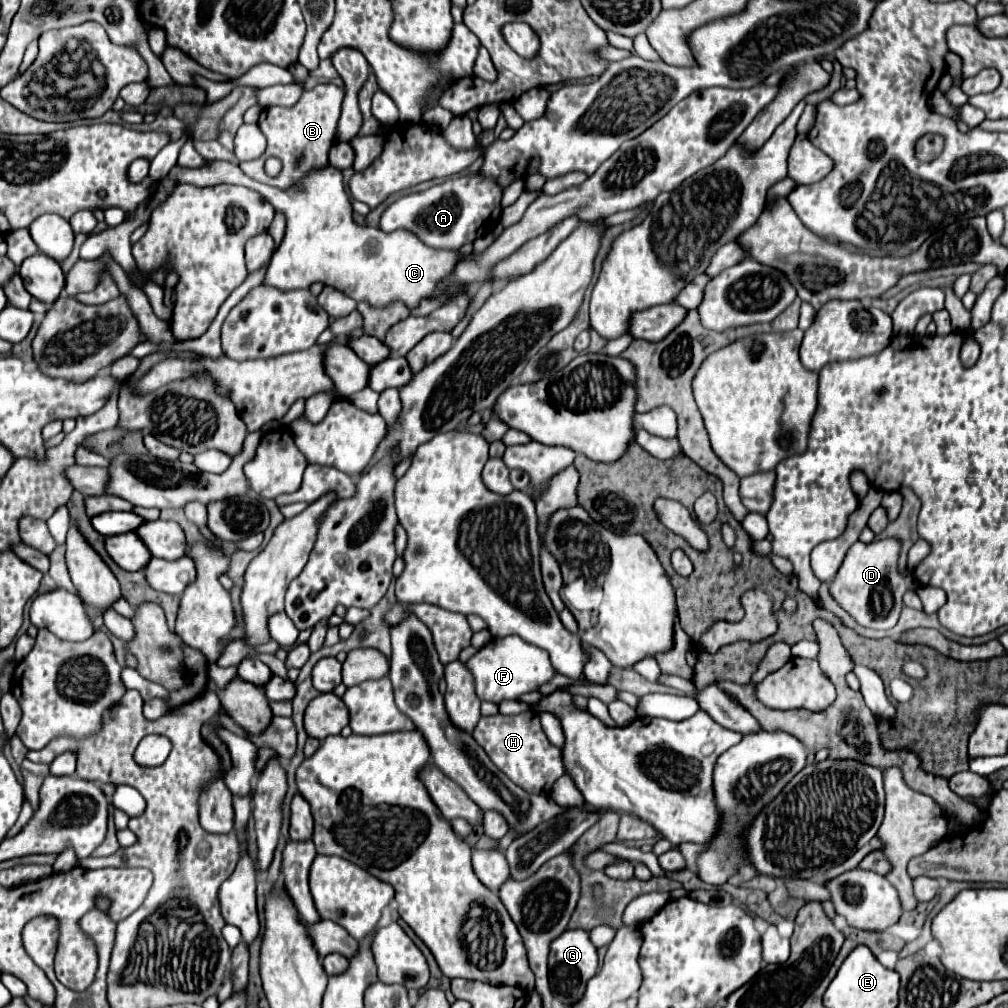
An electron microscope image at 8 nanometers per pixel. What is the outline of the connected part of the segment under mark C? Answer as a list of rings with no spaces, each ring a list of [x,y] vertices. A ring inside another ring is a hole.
[[[211,161],[197,169],[185,169],[185,167],[177,165],[171,169],[169,177],[175,179],[177,183],[189,183],[195,187],[211,187],[211,185],[221,185],[221,183],[245,185],[245,187],[261,193],[277,211],[281,211],[287,217],[285,237],[283,237],[279,249],[273,253],[271,265],[267,269],[267,277],[263,281],[265,285],[277,287],[281,291],[291,291],[297,287],[309,289],[313,283],[321,281],[323,285],[335,287],[337,291],[345,293],[347,297],[355,299],[357,303],[365,301],[371,307],[387,307],[395,301],[401,301],[407,305],[407,309],[413,309],[413,307],[417,307],[417,303],[421,303],[423,297],[433,295],[433,291],[437,291],[437,283],[441,283],[441,279],[447,279],[453,273],[453,267],[457,267],[457,263],[461,259],[465,259],[465,255],[461,255],[459,251],[435,251],[431,247],[425,247],[409,231],[383,233],[381,229],[375,229],[369,225],[357,225],[351,217],[351,201],[349,201],[347,187],[343,183],[343,175],[337,167],[331,167],[331,165],[313,169],[309,175],[305,175],[293,187],[287,187],[287,189],[277,189],[277,187],[259,183],[259,181],[247,177],[239,169],[239,165],[229,163],[229,161]]]

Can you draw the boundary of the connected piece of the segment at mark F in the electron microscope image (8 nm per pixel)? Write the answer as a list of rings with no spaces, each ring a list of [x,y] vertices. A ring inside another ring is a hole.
[[[509,635],[503,639],[491,639],[483,649],[479,649],[465,663],[465,667],[473,675],[477,697],[481,701],[493,701],[493,703],[501,703],[505,699],[517,699],[523,693],[535,691],[543,683],[551,681],[555,675],[549,655],[543,649],[525,643],[517,635]]]

